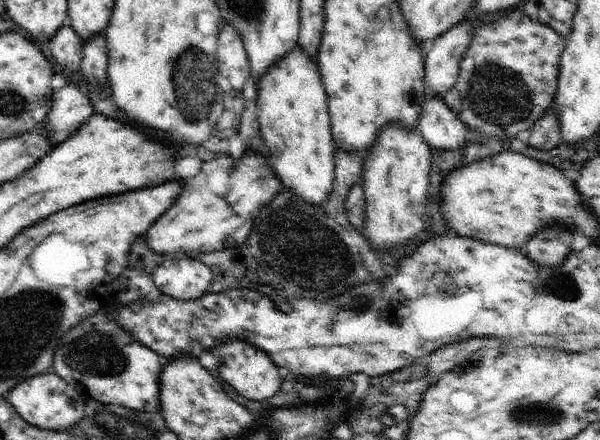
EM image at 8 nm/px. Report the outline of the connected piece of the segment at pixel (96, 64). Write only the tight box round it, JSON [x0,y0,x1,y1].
[82,34,108,85]

